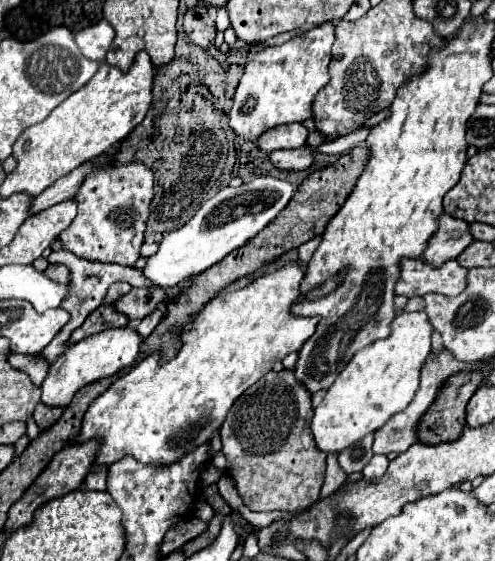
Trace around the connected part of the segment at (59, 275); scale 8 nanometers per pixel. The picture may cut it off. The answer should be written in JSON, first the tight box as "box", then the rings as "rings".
{"box":[44,264,70,284],"rings":[[[48,264],[48,268],[44,270],[44,276],[58,282],[58,284],[68,284],[70,280],[70,274],[68,274],[68,268],[66,266],[58,266],[58,264]]]}

